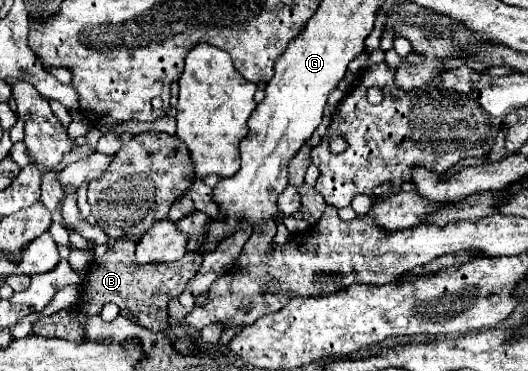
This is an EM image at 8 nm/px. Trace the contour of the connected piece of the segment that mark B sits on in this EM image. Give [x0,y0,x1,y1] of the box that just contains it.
[32,238,202,342]

